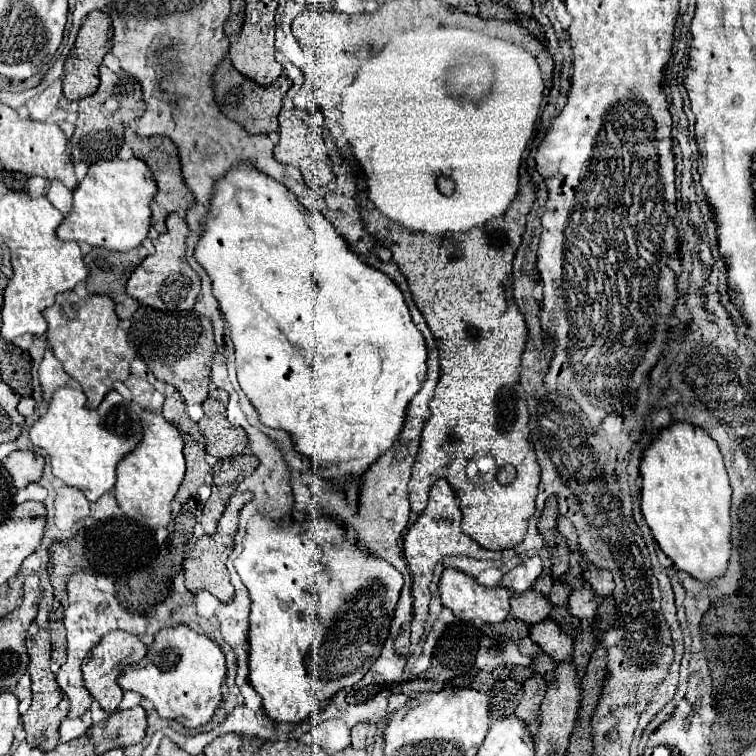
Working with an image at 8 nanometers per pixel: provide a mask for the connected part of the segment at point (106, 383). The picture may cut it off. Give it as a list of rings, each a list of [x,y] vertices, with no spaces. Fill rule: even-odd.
[[[64,291],[56,295],[52,307],[44,311],[48,321],[48,345],[56,359],[62,361],[66,373],[82,385],[88,401],[86,407],[94,409],[102,403],[104,395],[112,391],[114,381],[126,381],[130,375],[130,361],[136,357],[134,347],[128,343],[128,335],[118,325],[114,313],[114,301],[106,295],[88,295],[84,299]]]

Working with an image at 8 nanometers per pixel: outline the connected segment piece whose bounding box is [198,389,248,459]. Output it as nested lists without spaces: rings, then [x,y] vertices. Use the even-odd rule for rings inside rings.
[[[214,391],[204,401],[204,423],[198,421],[206,437],[206,451],[218,459],[240,455],[246,447],[246,431],[228,423],[228,393]]]

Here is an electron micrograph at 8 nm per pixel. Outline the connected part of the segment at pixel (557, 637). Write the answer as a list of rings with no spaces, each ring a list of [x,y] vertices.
[[[544,619],[532,625],[530,639],[538,643],[554,661],[564,661],[574,653],[574,639],[566,635],[554,619]]]

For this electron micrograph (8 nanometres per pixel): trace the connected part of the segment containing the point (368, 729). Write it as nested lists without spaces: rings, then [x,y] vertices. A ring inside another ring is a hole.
[[[360,721],[358,725],[352,727],[352,747],[354,749],[370,747],[374,743],[376,731],[378,731],[376,723],[372,723],[372,721]]]

